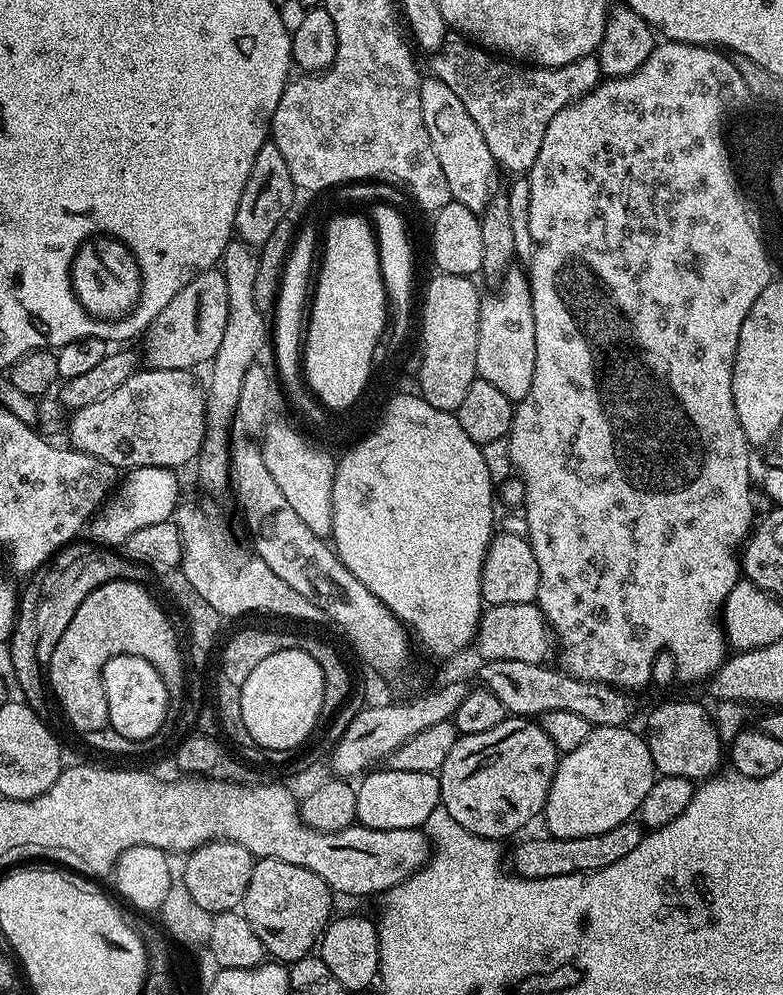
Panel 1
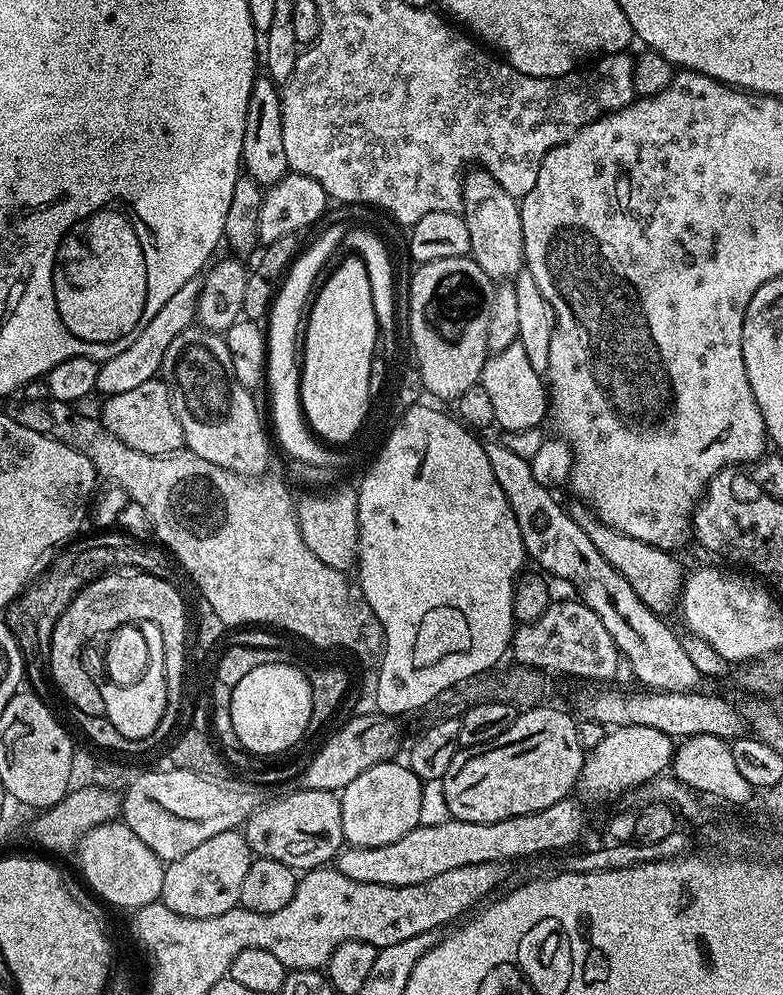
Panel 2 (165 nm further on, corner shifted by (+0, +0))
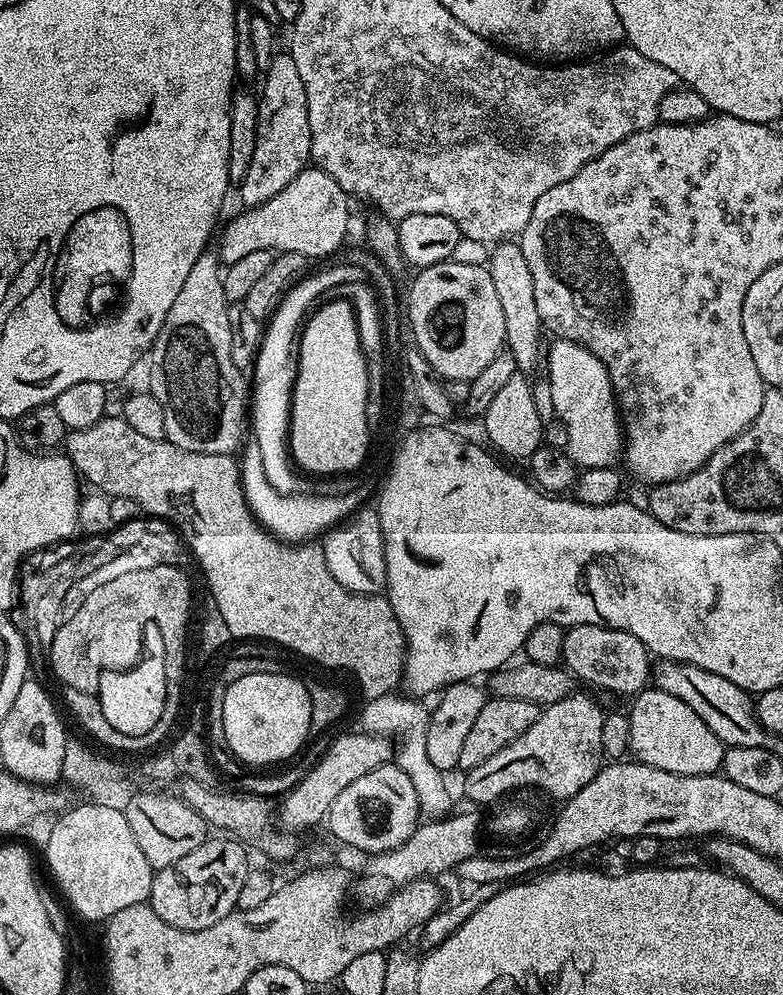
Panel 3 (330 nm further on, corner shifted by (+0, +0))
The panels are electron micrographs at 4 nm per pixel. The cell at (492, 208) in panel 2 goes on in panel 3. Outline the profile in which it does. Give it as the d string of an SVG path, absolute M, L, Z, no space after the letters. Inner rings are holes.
M500 242L491 249L486 267L490 274L490 282L494 282L494 291L498 293L502 315L506 317L506 350L514 358L517 369L528 374L528 371L542 360L542 325L538 314L538 302L534 302L534 278L530 278L530 266L526 266L526 258L519 243Z

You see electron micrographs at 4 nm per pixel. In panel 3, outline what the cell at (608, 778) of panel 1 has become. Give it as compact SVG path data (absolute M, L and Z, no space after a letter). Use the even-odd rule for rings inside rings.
M648 686L636 693L631 704L632 709L626 712L630 722L628 750L639 763L683 776L710 776L721 771L726 745L686 702L660 688Z

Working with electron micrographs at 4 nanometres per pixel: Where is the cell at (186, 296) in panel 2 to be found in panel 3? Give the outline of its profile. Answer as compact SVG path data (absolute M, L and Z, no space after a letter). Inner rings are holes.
M315 166L300 171L285 189L258 207L241 211L225 228L218 247L223 265L246 258L255 251L300 253L309 260L334 253L342 244L350 220L350 198L334 178Z

